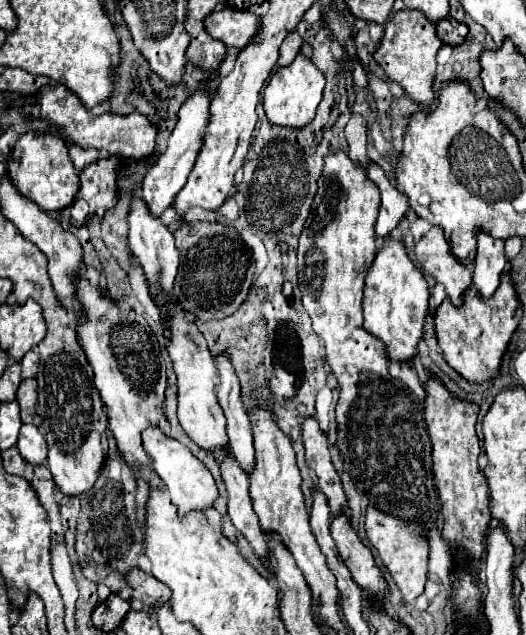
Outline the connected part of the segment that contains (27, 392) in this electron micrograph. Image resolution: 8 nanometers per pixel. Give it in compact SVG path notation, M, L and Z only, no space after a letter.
M35 379L23 381L23 385L19 387L19 393L17 393L17 403L21 407L23 423L31 423L37 427L43 423L43 419L35 411L35 405L37 405L37 381Z

